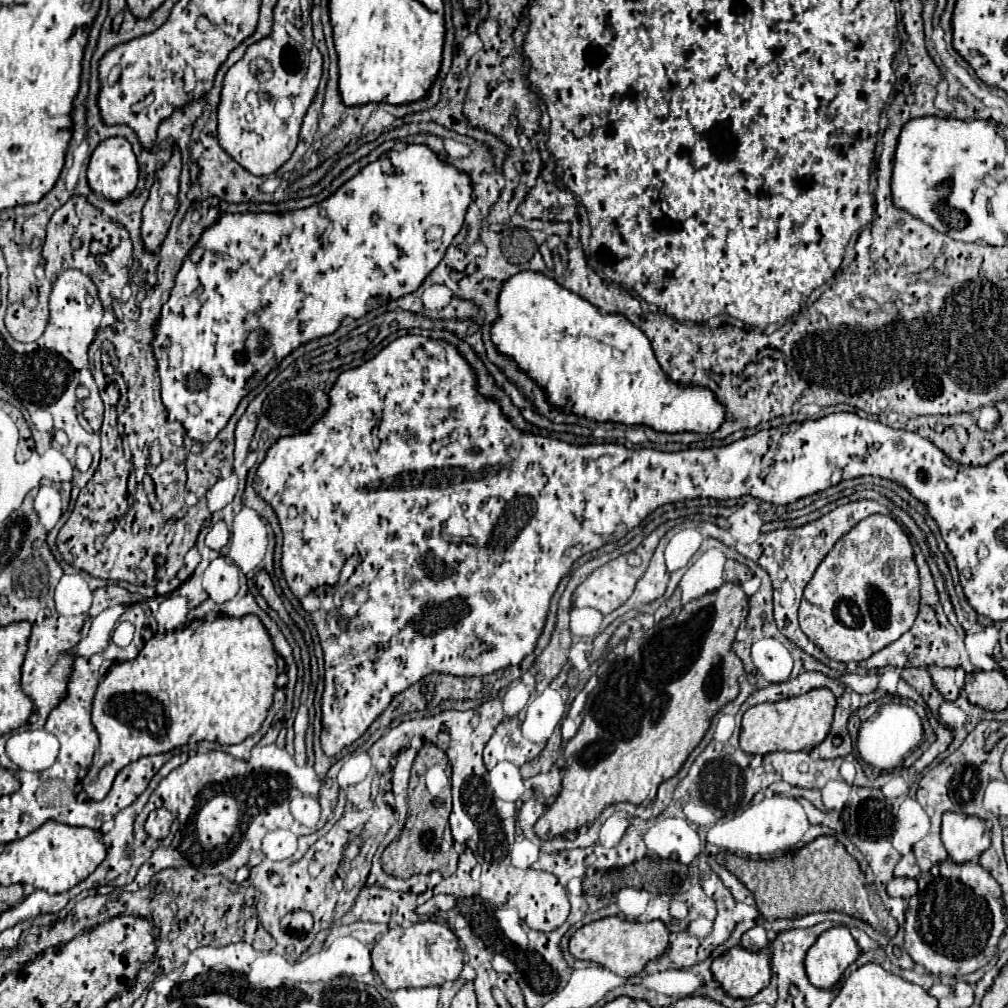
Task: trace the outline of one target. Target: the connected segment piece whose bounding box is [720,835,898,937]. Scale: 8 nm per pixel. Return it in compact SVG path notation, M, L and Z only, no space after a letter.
M818 837L800 851L792 851L780 859L752 861L734 853L724 853L720 863L750 889L760 915L768 921L804 917L816 911L838 911L862 919L882 935L894 937L898 931L898 921L885 909L876 890L866 883L858 861L836 837Z

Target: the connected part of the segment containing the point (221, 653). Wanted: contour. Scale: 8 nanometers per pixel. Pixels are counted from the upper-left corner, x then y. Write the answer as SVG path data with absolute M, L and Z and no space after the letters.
M244 615L240 619L234 619L234 617L216 617L214 621L202 621L202 623L192 623L184 629L176 629L174 631L166 632L166 635L154 635L150 641L146 641L146 645L142 647L142 651L138 653L136 659L132 661L124 661L124 663L114 663L108 673L104 675L104 679L100 681L98 689L96 689L96 695L94 695L94 701L92 701L92 723L100 735L100 747L94 755L94 763L92 767L88 769L84 781L82 781L82 789L84 793L88 795L88 799L94 799L94 801L102 801L110 787L112 787L112 781L116 777L116 773L126 767L128 763L140 759L140 757L146 757L146 755L156 755L156 753L168 753L180 745L186 745L186 743L198 743L198 741L218 741L220 745L236 745L236 743L242 743L246 737L254 735L264 719L266 719L266 713L268 709L272 707L272 695L276 691L276 651L272 647L272 639L268 635L268 631L264 629L264 625L260 623L260 619L256 619L256 615Z

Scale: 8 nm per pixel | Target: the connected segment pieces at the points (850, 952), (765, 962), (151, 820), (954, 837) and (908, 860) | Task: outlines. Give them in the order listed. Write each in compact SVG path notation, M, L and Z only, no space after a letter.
M846 927L824 931L804 959L808 981L818 989L832 989L858 955L860 949Z
M732 947L730 951L712 961L712 975L726 995L734 999L752 999L770 983L770 957L766 955L766 951L752 953L744 951L742 947Z
M154 809L148 819L146 819L146 833L156 839L162 841L168 833L170 833L170 825L174 821L174 815L166 809Z
M948 813L942 819L942 843L950 859L962 865L990 847L990 831L982 819Z
M914 853L904 855L904 857L898 861L896 869L894 869L894 877L918 877L918 875L920 875L920 867L918 867L918 863L916 863Z

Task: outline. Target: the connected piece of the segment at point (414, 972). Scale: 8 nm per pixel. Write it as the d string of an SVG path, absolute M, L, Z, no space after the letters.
M420 921L408 929L396 927L382 935L374 945L372 965L390 991L396 991L400 987L440 987L448 981L458 979L464 967L464 955L458 947L456 935L448 925Z

